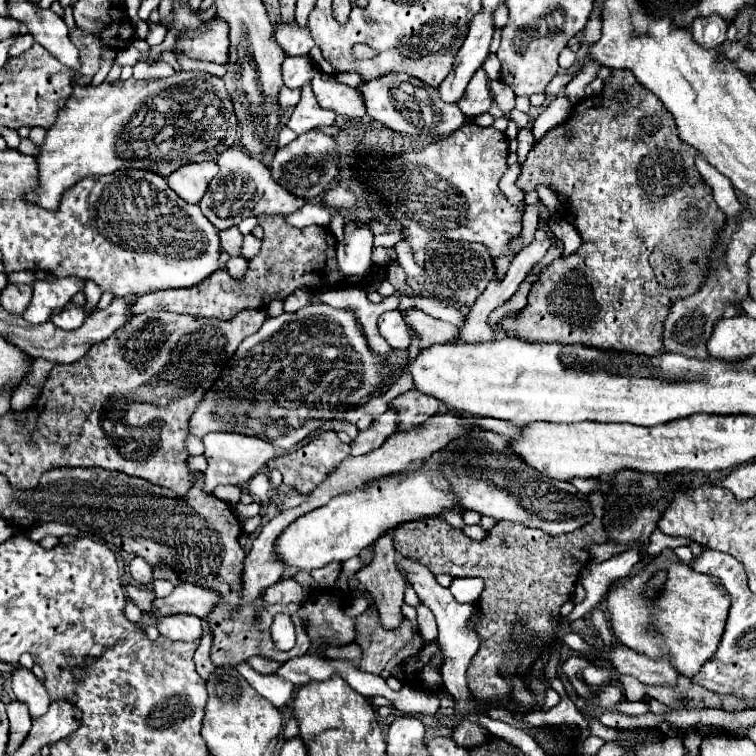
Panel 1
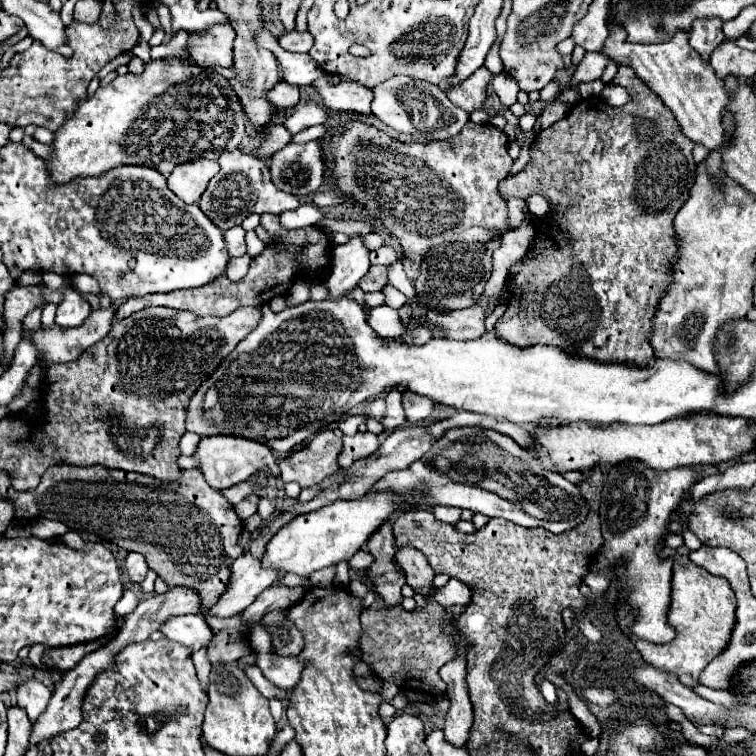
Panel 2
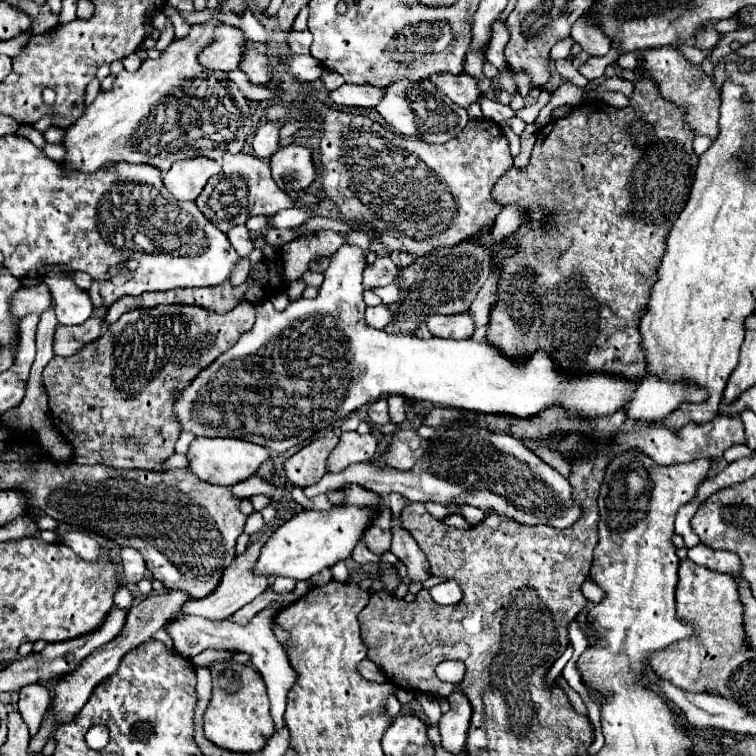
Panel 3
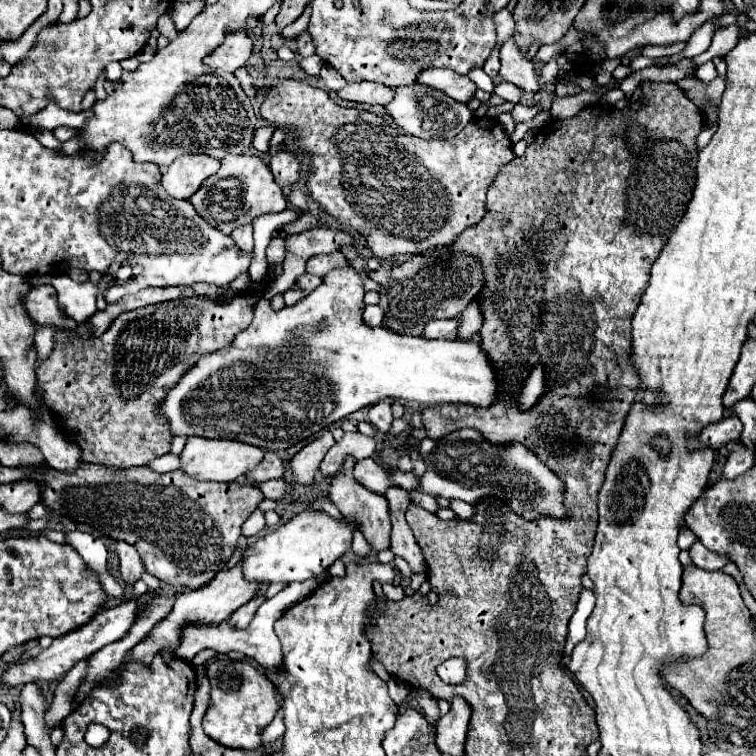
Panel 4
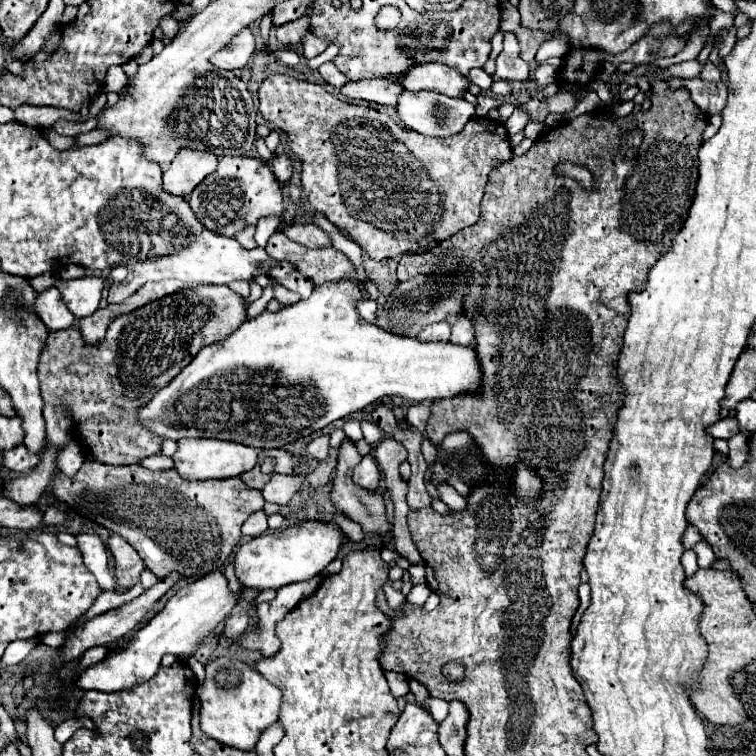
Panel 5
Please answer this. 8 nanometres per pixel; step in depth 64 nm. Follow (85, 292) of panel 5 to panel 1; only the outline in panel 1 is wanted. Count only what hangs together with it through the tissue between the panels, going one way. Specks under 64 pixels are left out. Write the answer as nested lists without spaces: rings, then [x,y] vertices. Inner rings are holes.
[[[68,304],[64,312],[60,312],[58,316],[52,316],[52,324],[56,328],[62,328],[62,330],[76,330],[84,324],[84,318],[86,318],[84,308]]]

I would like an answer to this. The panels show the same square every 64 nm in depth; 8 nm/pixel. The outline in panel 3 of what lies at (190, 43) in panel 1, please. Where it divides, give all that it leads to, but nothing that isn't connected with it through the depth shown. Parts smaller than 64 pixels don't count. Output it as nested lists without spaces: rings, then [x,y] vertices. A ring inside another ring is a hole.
[[[218,24],[212,42],[200,50],[198,62],[208,70],[236,70],[242,56],[244,32],[240,28]]]

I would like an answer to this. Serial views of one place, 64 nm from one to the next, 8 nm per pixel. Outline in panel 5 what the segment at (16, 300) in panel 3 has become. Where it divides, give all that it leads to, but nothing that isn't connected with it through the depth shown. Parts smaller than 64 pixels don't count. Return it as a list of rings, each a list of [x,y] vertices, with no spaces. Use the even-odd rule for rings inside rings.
[[[54,286],[44,292],[38,292],[36,302],[34,302],[34,312],[46,324],[48,330],[64,330],[64,328],[74,326],[76,322],[72,312],[68,312],[66,304],[60,300],[58,288]]]

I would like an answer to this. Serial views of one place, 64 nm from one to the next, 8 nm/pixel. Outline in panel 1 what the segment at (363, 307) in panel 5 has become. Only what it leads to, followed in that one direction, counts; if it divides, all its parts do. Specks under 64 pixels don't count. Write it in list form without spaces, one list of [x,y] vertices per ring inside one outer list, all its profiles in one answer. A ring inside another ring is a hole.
[[[398,310],[384,312],[380,316],[380,320],[378,320],[378,330],[386,338],[386,342],[396,350],[406,352],[410,348],[410,344],[412,344],[410,328],[404,324],[404,320],[402,320]]]

